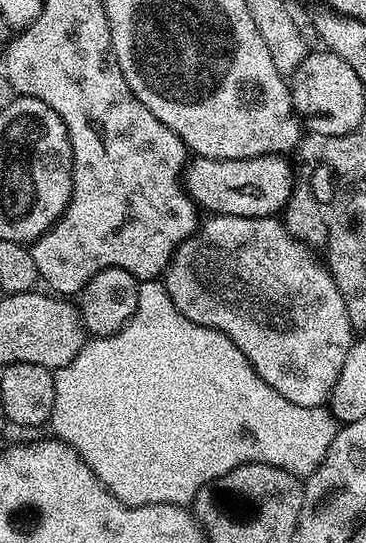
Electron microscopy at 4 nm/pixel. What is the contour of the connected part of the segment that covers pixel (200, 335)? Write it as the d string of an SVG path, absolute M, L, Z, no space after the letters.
M144 279L140 282L137 293L137 309L133 317L115 335L100 335L91 337L84 342L83 348L69 361L69 365L58 368L54 372L56 396L53 399L53 409L49 420L54 438L62 439L69 444L76 453L93 469L93 473L106 479L109 493L117 497L130 507L140 507L146 503L177 503L187 505L194 500L195 494L205 485L209 485L217 477L229 473L246 463L264 463L273 465L277 469L285 469L291 475L306 477L313 474L321 465L329 445L333 445L333 437L337 430L337 424L326 406L306 407L305 405L293 405L293 401L285 401L273 385L265 385L265 381L249 365L245 353L225 337L217 329L209 329L205 325L197 325L189 321L173 305L166 286L159 279Z

